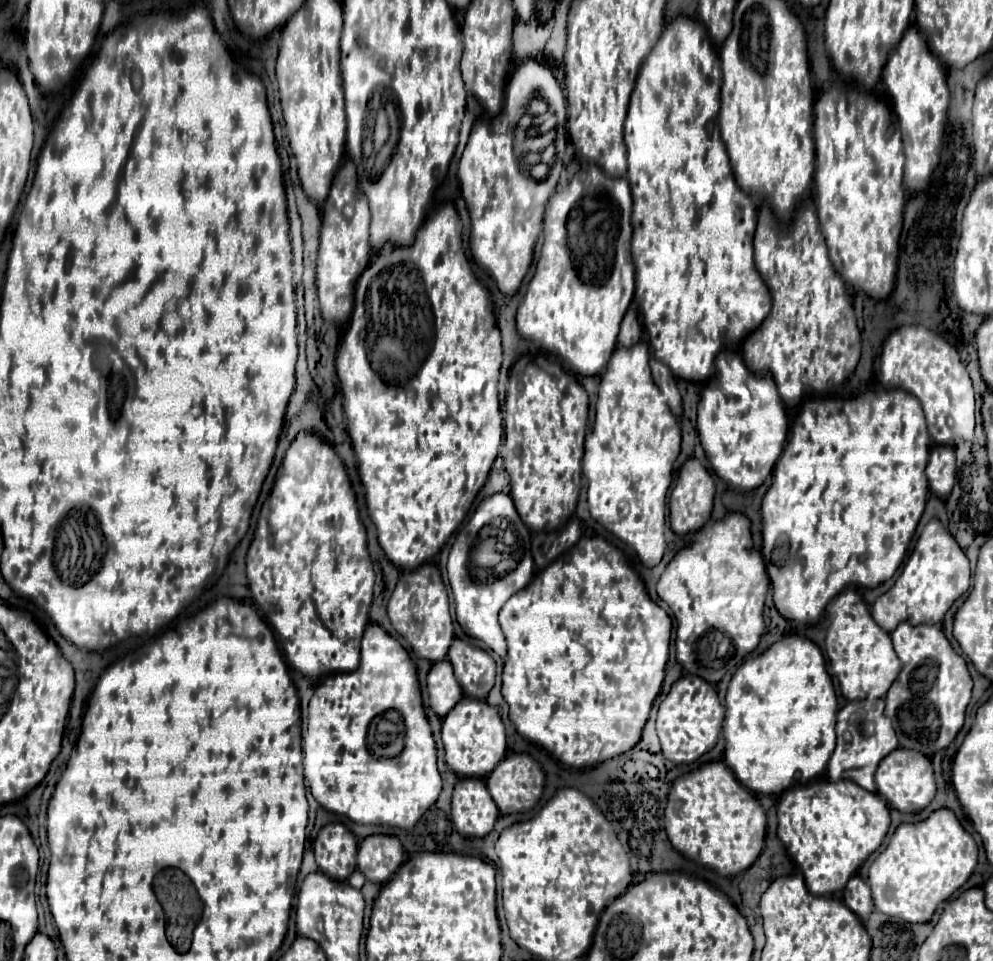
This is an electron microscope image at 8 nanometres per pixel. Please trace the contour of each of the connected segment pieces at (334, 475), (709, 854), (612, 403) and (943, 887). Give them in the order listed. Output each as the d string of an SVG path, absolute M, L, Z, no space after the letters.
M299 432L285 454L285 460L277 472L277 480L275 480L273 490L269 494L269 500L261 512L261 520L259 520L255 538L253 538L249 552L247 552L247 578L249 578L251 596L253 596L259 612L275 628L279 644L285 652L285 658L295 670L299 670L305 676L319 678L319 676L329 676L335 672L353 672L359 666L359 642L361 642L365 626L369 624L369 604L373 600L375 572L373 572L371 558L369 558L369 550L367 550L367 532L365 532L365 526L359 518L355 492L351 488L347 470L345 470L341 458L337 456L337 452L333 450L333 446L329 442L325 442L321 436L317 436L315 432Z
M723 760L705 762L671 784L665 808L665 830L673 848L723 876L749 868L763 848L767 818L763 806L747 792Z
M639 342L635 344L635 348L617 346L607 364L607 372L603 372L601 376L593 434L589 434L585 440L583 474L587 478L587 502L591 516L617 538L633 546L647 568L659 564L665 552L665 496L671 486L673 462L679 456L679 444L679 424L669 410L663 392L651 376L647 344Z
M939 808L925 820L899 824L889 846L869 868L875 908L905 922L931 920L937 906L961 888L977 866L977 844L951 808Z

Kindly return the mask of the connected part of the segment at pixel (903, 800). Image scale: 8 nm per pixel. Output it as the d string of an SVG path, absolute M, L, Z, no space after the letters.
M895 748L895 752L889 752L875 772L875 784L877 792L891 802L893 808L901 812L919 812L923 810L935 796L935 780L933 780L933 766L927 756L921 752L911 752L909 748Z

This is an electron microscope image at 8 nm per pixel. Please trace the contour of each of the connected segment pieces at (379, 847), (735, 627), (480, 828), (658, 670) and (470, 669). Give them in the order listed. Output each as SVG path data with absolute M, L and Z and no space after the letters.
M371 834L359 844L357 866L371 882L387 882L405 858L397 836Z
M731 512L727 518L723 520L717 520L717 522L709 522L705 524L701 530L697 530L693 534L693 542L681 550L675 552L675 556L671 558L671 562L665 566L665 572L661 574L659 582L657 582L657 594L661 600L665 600L677 620L677 638L675 638L675 646L677 646L677 660L683 664L683 670L689 672L689 674L695 674L695 676L701 676L705 678L707 682L711 684L717 684L729 670L733 670L735 666L741 664L741 660L753 652L759 644L759 638L763 634L763 628L765 628L765 622L763 622L763 606L765 606L765 596L767 596L767 590L769 590L769 576L767 576L767 570L765 570L765 562L763 562L763 556L759 550L755 550L753 546L753 536L751 536L751 520L741 514L741 512Z
M461 778L455 784L451 818L459 834L483 838L493 830L495 820L499 818L499 808L483 780Z
M599 536L581 538L545 570L535 574L523 592L507 600L499 612L499 624L509 648L501 692L519 734L573 768L595 766L631 750L639 742L665 676L671 618L649 598L643 580L627 564L619 548Z
M455 638L447 658L453 664L455 676L465 692L471 698L487 698L489 690L495 684L495 660L481 648Z

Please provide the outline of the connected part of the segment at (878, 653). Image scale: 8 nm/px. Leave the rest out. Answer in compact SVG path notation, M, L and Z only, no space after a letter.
M845 588L837 594L827 606L827 636L825 636L825 652L829 658L829 666L839 680L841 692L847 700L859 698L881 698L887 694L895 676L899 674L899 658L895 656L891 636L885 632L869 612L869 606L861 598L857 590Z

